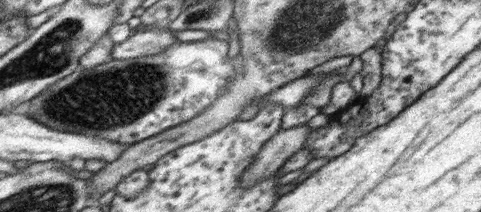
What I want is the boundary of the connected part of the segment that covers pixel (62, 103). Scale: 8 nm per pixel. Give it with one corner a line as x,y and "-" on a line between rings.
207,39
201,42
177,41
163,52
148,57
111,59
91,68
80,66
73,74
62,78
29,102
29,116
55,130
98,136
132,145
189,122
209,109
233,86
236,79
234,61
229,57
229,41

